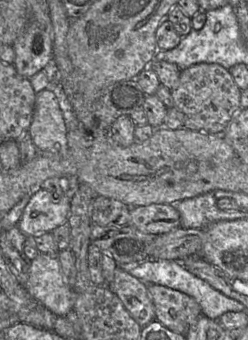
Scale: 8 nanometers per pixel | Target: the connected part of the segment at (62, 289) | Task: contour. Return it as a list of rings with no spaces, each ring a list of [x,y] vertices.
[[[40,253],[29,263],[29,276],[24,285],[30,296],[57,316],[66,316],[74,309],[77,294],[66,283],[57,255]]]

